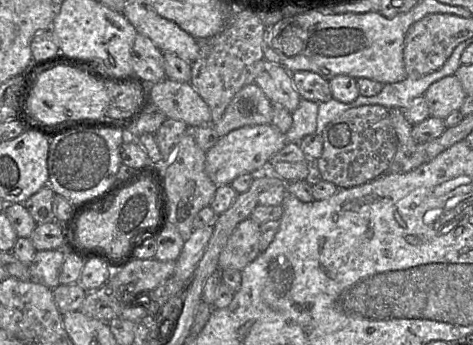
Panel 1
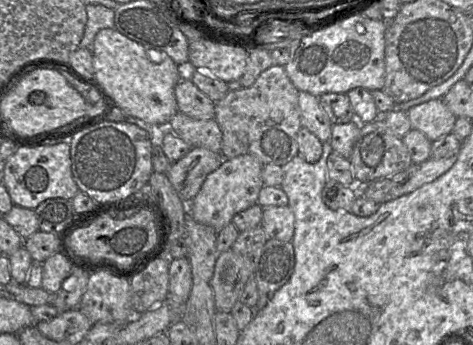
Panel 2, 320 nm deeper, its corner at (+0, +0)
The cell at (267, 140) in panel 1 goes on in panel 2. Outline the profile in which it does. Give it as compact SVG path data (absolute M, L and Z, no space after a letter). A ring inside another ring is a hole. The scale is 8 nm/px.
M250 154L225 160L207 175L197 195L187 203L189 214L195 221L220 231L232 222L235 214L257 203L259 192L264 186L262 168L258 159Z

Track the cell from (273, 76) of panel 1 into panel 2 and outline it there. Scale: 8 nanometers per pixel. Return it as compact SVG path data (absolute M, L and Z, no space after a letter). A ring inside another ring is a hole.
M299 91L301 125L312 132L322 142L330 142L333 123L320 104L319 97Z

